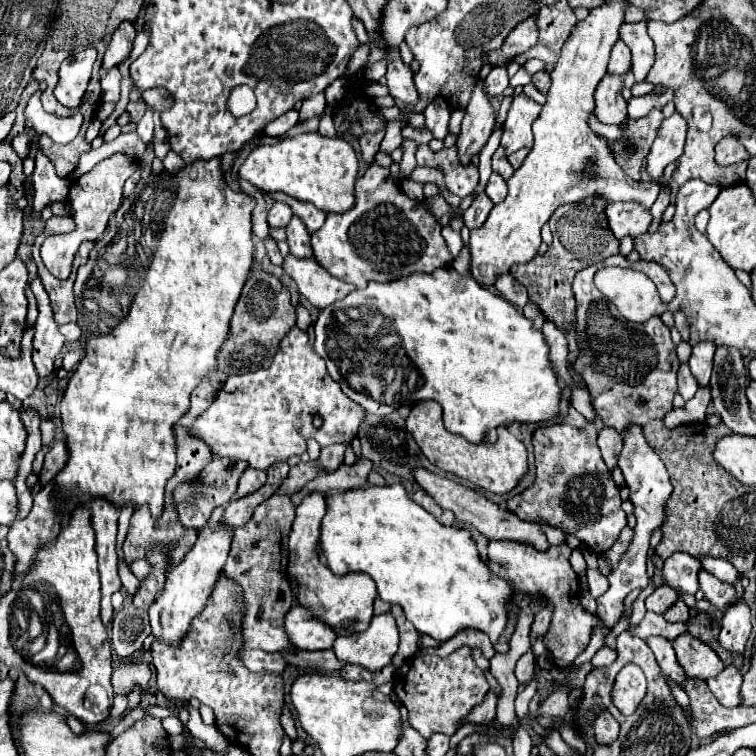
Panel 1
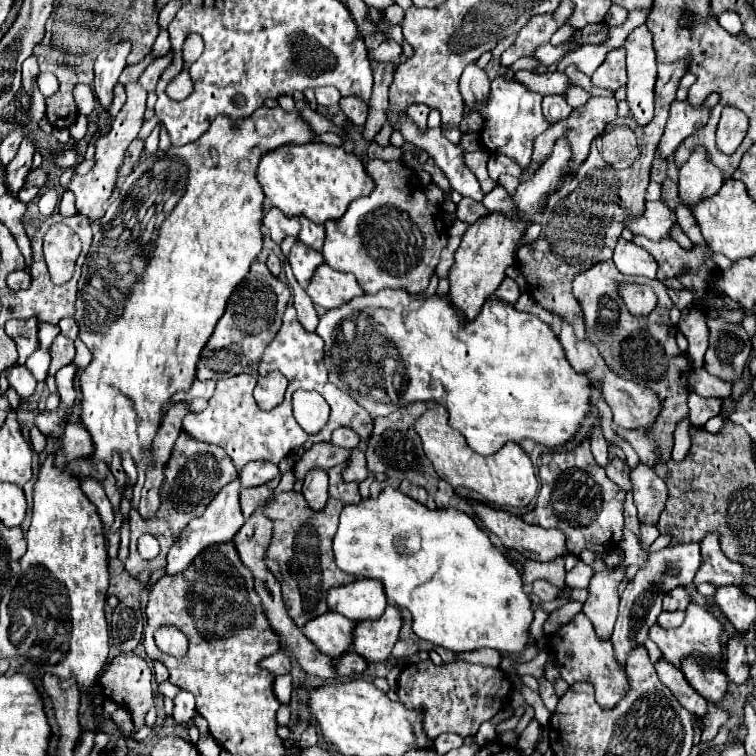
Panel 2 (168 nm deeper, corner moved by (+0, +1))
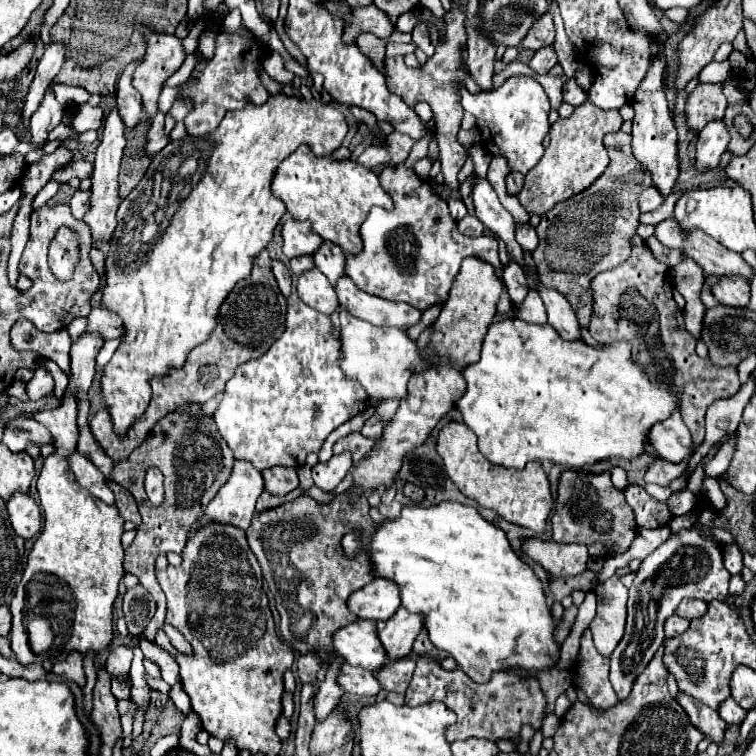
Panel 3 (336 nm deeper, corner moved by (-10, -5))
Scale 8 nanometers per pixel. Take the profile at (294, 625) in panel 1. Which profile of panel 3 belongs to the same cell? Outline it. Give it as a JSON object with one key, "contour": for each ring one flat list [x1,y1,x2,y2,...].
{"contour":[[358,619,346,627,340,627,332,637,332,645,346,663,368,671,378,671,384,663,388,663,374,621]]}

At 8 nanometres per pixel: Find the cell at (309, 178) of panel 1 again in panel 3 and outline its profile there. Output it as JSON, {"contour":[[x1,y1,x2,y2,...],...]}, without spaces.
{"contour":[[302,145,298,147,278,169,276,169,276,175,272,179,272,193,284,201,288,213,296,219,296,221,310,221,314,231,322,237,322,239,328,239,336,245,340,245,344,249,344,253,358,253,362,249,362,239,360,239,360,223,366,219,370,207,378,205,378,207,386,207,386,209,392,209,392,199,390,195,380,187,380,181,378,181,378,175,368,169,368,167,362,167,360,163,356,161,350,161,350,159,342,159,342,161,336,161,332,157,318,157,310,151,310,147]]}

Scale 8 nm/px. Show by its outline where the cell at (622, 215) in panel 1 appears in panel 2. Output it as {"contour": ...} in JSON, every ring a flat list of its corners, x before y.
{"contour":[[662,201,646,203,646,211,642,217,628,221,628,229,632,229,634,235,644,235,652,241,670,239,670,229,676,223,674,209,666,207]]}

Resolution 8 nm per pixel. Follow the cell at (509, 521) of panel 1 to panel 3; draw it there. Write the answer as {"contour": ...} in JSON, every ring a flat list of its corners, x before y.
{"contour":[[538,537,524,539,522,551,554,577,580,575,586,571,586,563,590,559,586,545,562,545,556,541,542,541]]}

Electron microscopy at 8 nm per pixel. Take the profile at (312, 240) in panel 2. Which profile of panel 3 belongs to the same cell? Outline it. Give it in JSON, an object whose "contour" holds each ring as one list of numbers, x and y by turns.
{"contour":[[322,243,322,247,314,253,314,263,324,275,330,279,332,285,336,285,338,277,344,275,344,251,334,243]]}

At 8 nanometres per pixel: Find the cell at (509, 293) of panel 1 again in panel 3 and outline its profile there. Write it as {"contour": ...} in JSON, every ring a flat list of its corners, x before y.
{"contour":[[510,261,504,271,502,271,502,279,506,283,506,291,510,295,510,299,520,305,528,293,528,283,526,283,526,277,524,277,524,271,522,267,518,267,518,263]]}

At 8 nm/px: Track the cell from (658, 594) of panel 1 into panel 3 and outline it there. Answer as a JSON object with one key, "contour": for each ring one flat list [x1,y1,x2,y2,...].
{"contour":[[684,599,676,609,676,615,684,619,702,617,704,613,706,613,706,601,700,601,700,599]]}

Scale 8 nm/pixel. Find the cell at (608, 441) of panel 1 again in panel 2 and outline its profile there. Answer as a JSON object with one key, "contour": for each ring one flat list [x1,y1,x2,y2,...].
{"contour":[[612,459,606,467,606,475,610,481,614,481,622,491,632,491,630,481,630,467,622,459]]}

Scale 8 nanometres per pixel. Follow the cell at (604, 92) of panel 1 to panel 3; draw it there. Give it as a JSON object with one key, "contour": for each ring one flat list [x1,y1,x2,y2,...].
{"contour":[[590,101,578,105,568,119,558,119,550,131,550,145,546,147,538,165,526,173,524,187,518,193,518,199,528,213,544,215,556,203,566,201,590,187,608,165,608,153,602,145,602,139,606,133,618,131,620,125,622,117,618,111,602,111]]}

